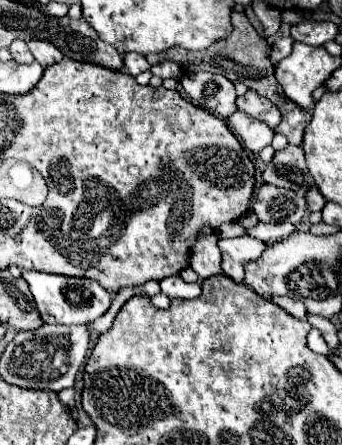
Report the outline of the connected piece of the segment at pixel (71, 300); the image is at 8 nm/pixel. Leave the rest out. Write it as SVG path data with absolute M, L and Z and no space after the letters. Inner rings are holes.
M23 271L21 275L27 281L29 291L35 299L37 311L39 311L39 315L45 323L77 325L81 321L95 321L111 305L109 291L105 291L97 281L79 279L79 277L65 277L65 275L53 275L53 273L43 273L43 271Z

